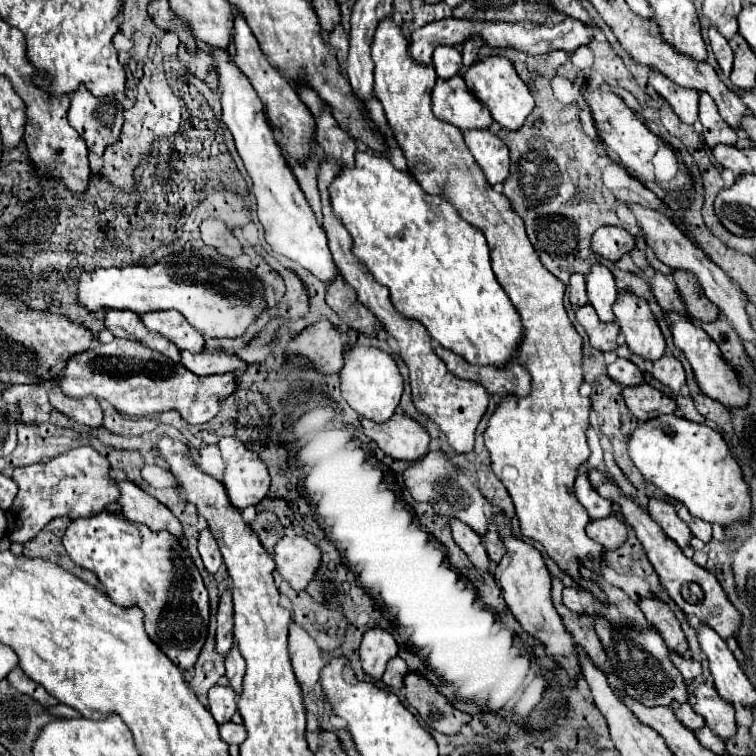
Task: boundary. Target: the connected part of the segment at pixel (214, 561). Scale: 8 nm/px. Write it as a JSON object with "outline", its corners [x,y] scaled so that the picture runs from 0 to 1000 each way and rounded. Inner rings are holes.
{"outline":[[[270,698],[265,704],[265,712],[262,712],[262,730],[270,741],[270,749],[278,759],[286,759],[286,754],[291,751],[294,746],[294,733],[288,728],[288,720],[286,720],[286,712],[283,706],[278,704],[278,698]]]}

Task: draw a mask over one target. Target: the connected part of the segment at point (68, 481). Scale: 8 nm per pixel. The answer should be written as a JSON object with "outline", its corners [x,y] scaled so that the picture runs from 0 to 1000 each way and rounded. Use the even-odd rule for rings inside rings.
{"outline":[[[122,590],[98,593],[66,611],[21,619],[16,635],[24,640],[24,656],[8,677],[13,717],[34,717],[45,712],[66,688],[77,683],[106,685],[135,677],[159,659],[153,635],[146,630],[146,611]]]}

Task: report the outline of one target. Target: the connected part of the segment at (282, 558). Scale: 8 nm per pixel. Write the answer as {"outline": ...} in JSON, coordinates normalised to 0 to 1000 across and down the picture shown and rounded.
{"outline":[[[384,706],[362,722],[360,735],[365,741],[368,754],[373,757],[373,765],[381,767],[389,780],[397,783],[405,780],[418,754],[423,751],[426,730],[410,714]]]}

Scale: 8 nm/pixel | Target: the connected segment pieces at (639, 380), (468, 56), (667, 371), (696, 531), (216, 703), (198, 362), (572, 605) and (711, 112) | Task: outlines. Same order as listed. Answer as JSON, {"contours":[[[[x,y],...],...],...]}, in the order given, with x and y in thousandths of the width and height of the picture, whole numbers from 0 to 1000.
{"contours":[[[[817,474],[812,481],[804,484],[804,495],[810,503],[820,505],[823,511],[844,511],[844,508],[852,508],[852,495],[849,489],[828,476],[828,474]]],[[[630,50],[627,56],[619,53],[619,58],[614,58],[614,66],[611,66],[611,71],[614,71],[614,87],[622,87],[622,85],[627,85],[632,79],[632,63],[635,61],[638,61],[635,50]]],[[[878,468],[868,479],[862,479],[860,489],[868,503],[873,503],[878,511],[884,511],[892,519],[899,519],[902,511],[907,508],[905,487],[902,487],[899,476],[894,476],[889,468]]],[[[899,667],[894,675],[897,675],[899,685],[910,693],[910,698],[915,701],[915,706],[918,706],[921,712],[926,712],[926,714],[931,714],[931,717],[939,717],[939,714],[942,714],[942,696],[939,696],[937,690],[923,688],[923,685],[915,685],[913,677],[910,677],[902,667]]],[[[283,907],[275,915],[278,942],[288,958],[296,958],[307,950],[307,944],[312,942],[312,923],[315,918],[304,907]]],[[[294,463],[286,466],[265,466],[262,471],[254,471],[251,466],[241,466],[241,481],[265,497],[272,495],[299,495],[299,492],[315,492],[328,484],[320,474],[312,468],[299,468]]],[[[746,778],[743,791],[746,791],[746,799],[749,799],[757,810],[772,812],[772,804],[770,804],[770,799],[767,799],[767,788],[765,788],[765,780],[762,780],[762,778]]],[[[931,122],[926,124],[923,156],[929,161],[929,183],[937,196],[944,196],[947,190],[963,190],[963,193],[974,190],[974,172],[958,164],[944,132]]]]}

